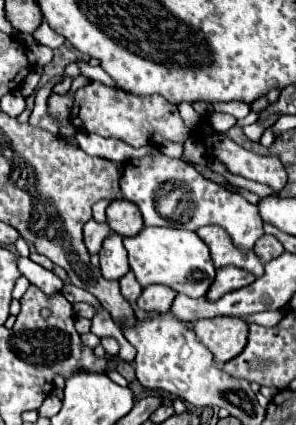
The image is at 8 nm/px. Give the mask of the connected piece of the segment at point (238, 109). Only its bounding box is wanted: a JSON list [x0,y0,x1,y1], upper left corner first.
[213,102,251,118]

